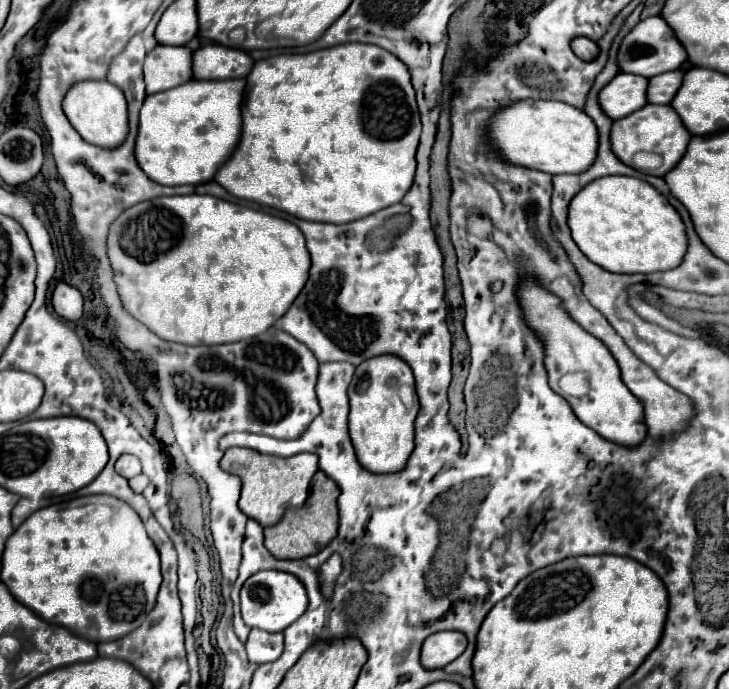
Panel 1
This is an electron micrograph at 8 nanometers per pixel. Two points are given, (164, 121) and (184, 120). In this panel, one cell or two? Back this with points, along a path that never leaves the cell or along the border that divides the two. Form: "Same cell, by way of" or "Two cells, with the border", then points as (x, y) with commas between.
Same cell, by way of (170, 113)

